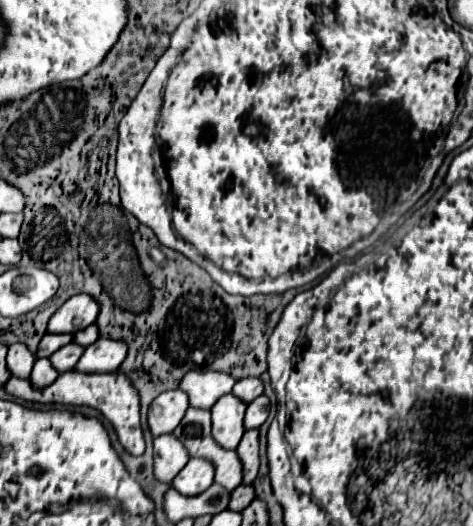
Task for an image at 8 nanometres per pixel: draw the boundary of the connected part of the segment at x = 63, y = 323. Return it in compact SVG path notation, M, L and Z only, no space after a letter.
M86 293L70 297L50 319L48 333L76 333L96 321L100 305Z

